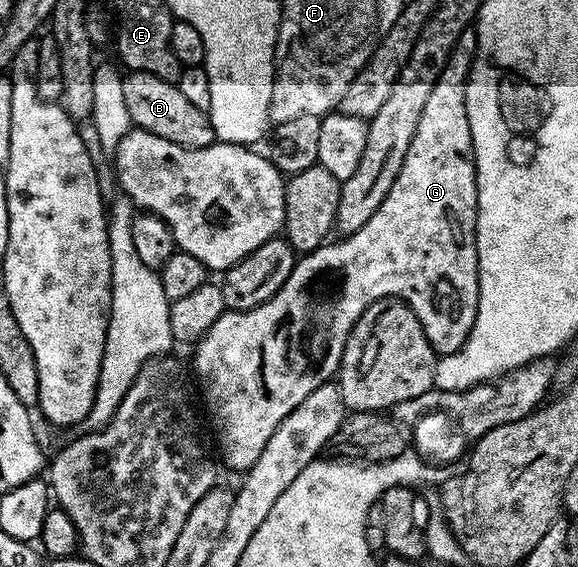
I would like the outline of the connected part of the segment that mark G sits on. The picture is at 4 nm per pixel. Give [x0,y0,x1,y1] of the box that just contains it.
[195,29,480,473]

